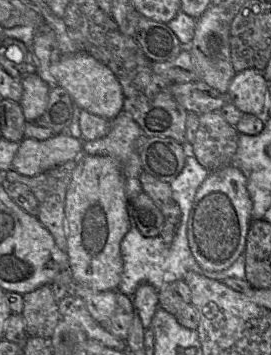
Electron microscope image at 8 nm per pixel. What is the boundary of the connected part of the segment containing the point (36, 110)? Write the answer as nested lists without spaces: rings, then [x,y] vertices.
[[[37,73],[26,75],[22,85],[23,94],[19,104],[24,118],[26,122],[35,121],[42,117],[51,89]]]

